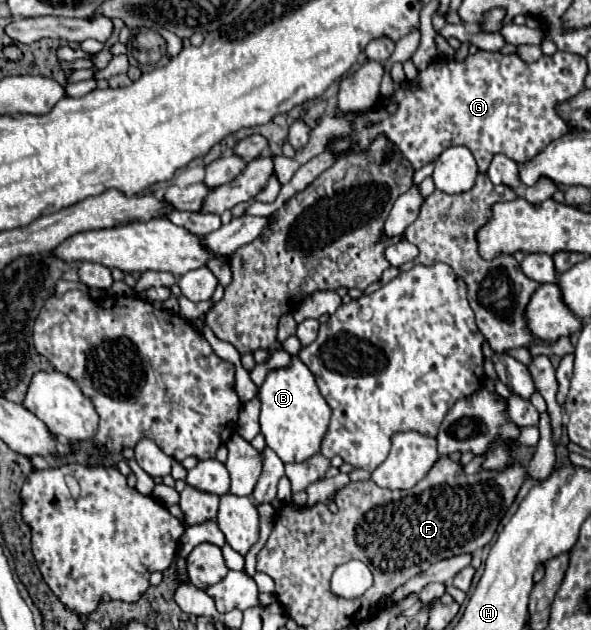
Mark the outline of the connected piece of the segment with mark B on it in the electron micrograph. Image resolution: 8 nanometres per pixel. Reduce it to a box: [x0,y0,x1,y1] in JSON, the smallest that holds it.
[257,355,331,463]

